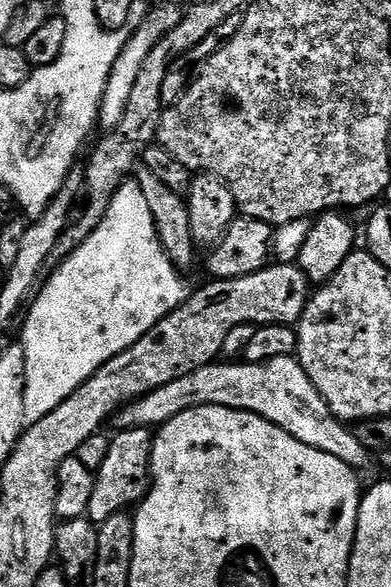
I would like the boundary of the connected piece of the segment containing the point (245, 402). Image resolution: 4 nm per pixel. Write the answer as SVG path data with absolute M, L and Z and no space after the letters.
M295 356L274 358L266 362L250 364L247 362L217 362L202 366L202 370L194 370L177 378L166 386L158 386L150 394L138 398L117 411L114 424L122 428L159 429L160 425L170 422L182 410L190 410L198 406L226 406L243 412L253 412L266 418L274 426L286 430L298 442L306 442L306 446L314 446L314 450L322 450L326 454L334 454L334 458L342 458L342 462L351 468L363 470L374 464L373 453L368 451L358 438L354 438L351 427L341 422L326 406L322 394L310 382L306 370L302 370Z

